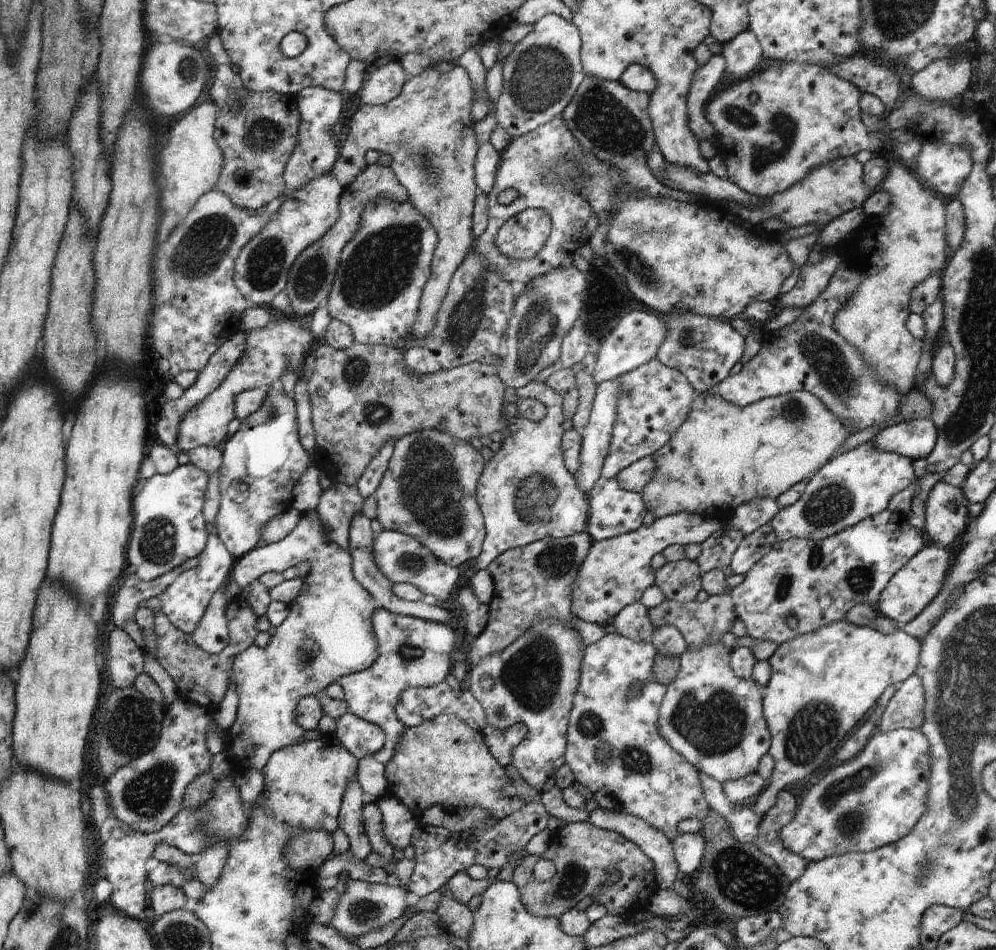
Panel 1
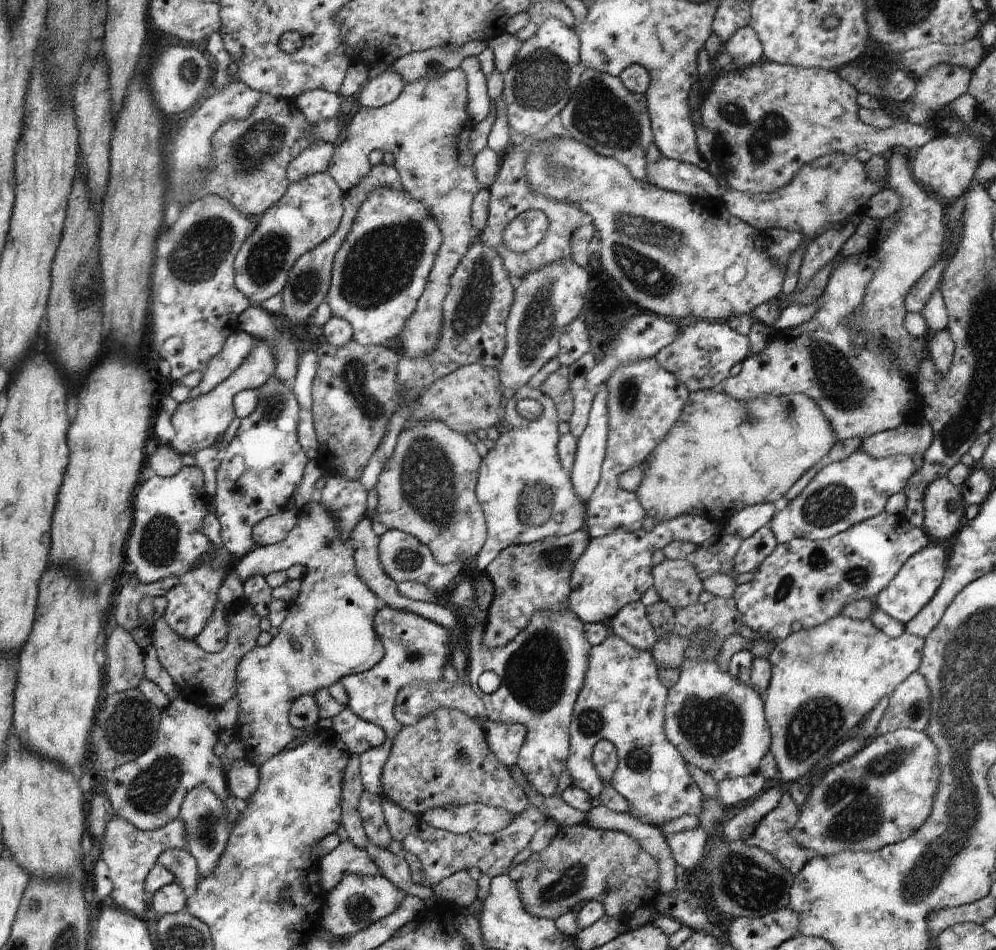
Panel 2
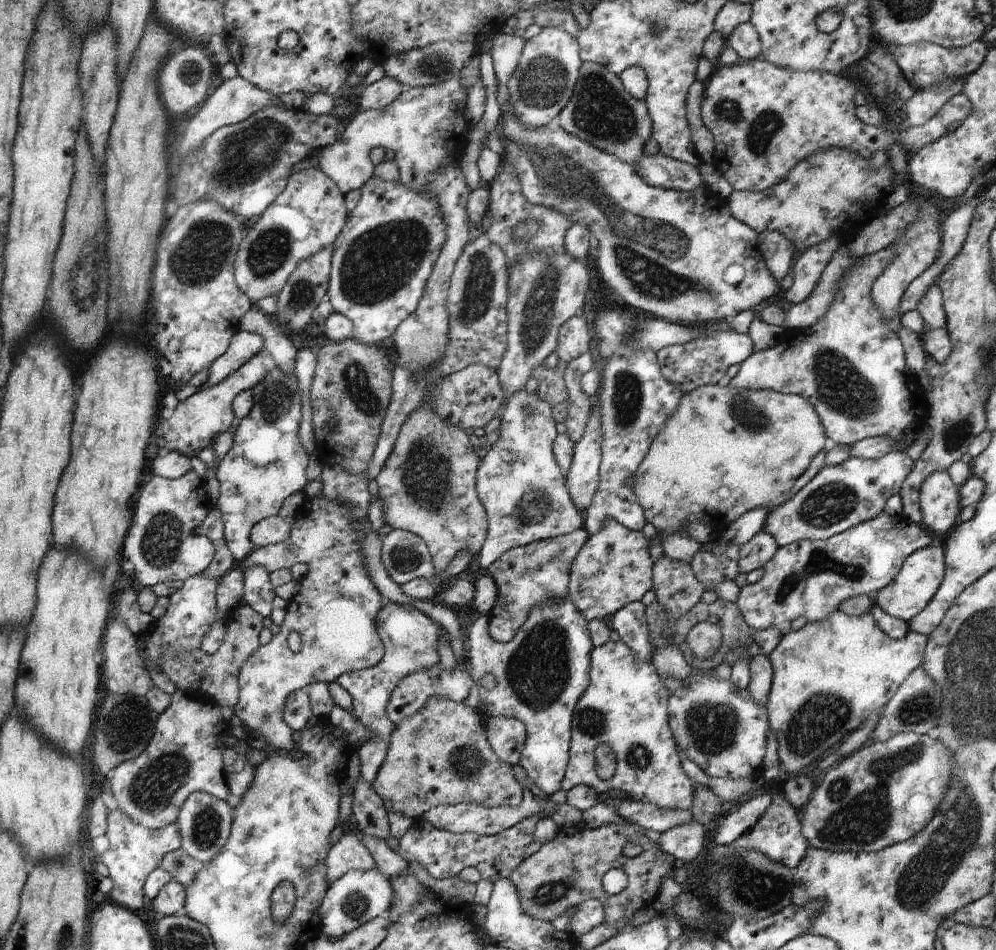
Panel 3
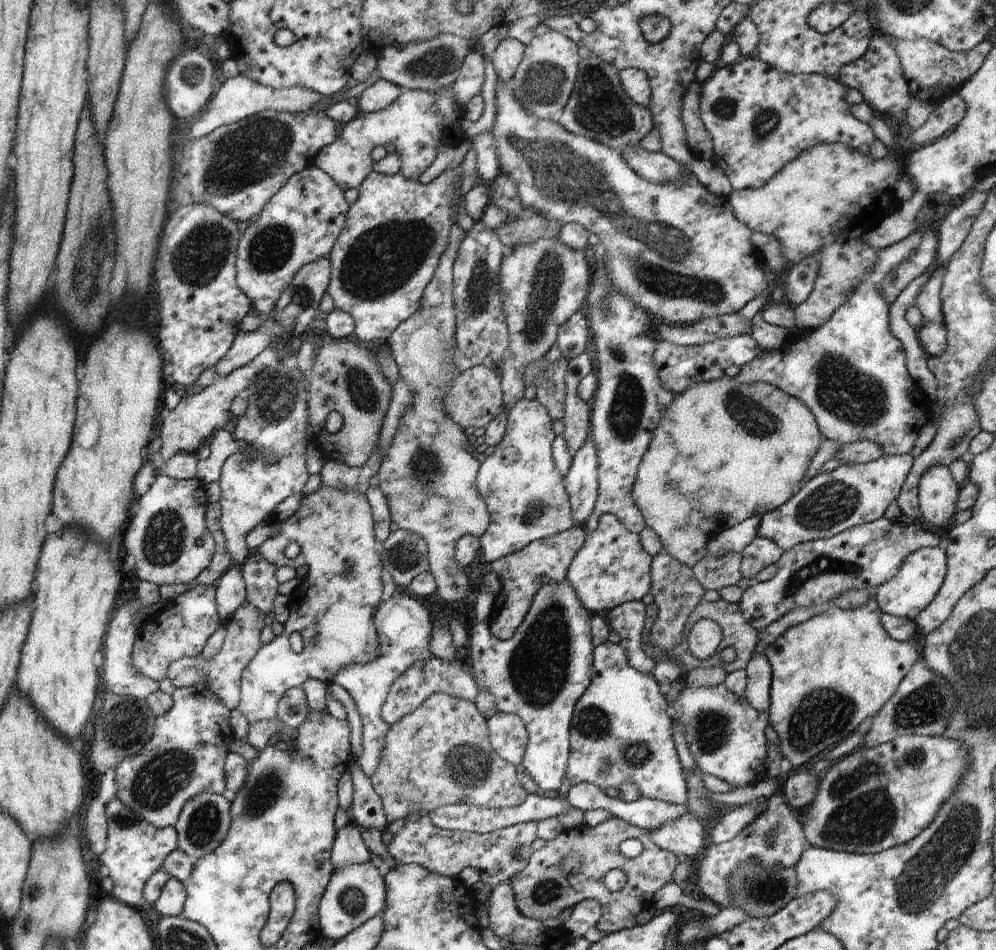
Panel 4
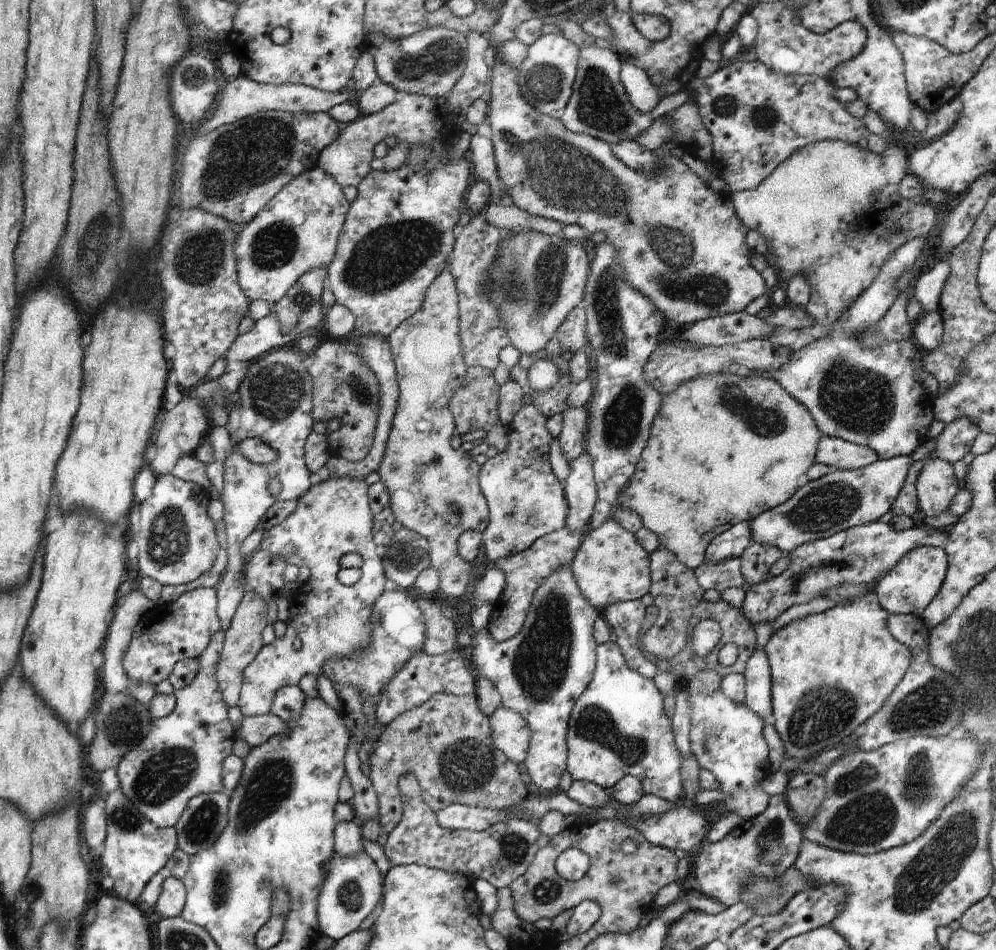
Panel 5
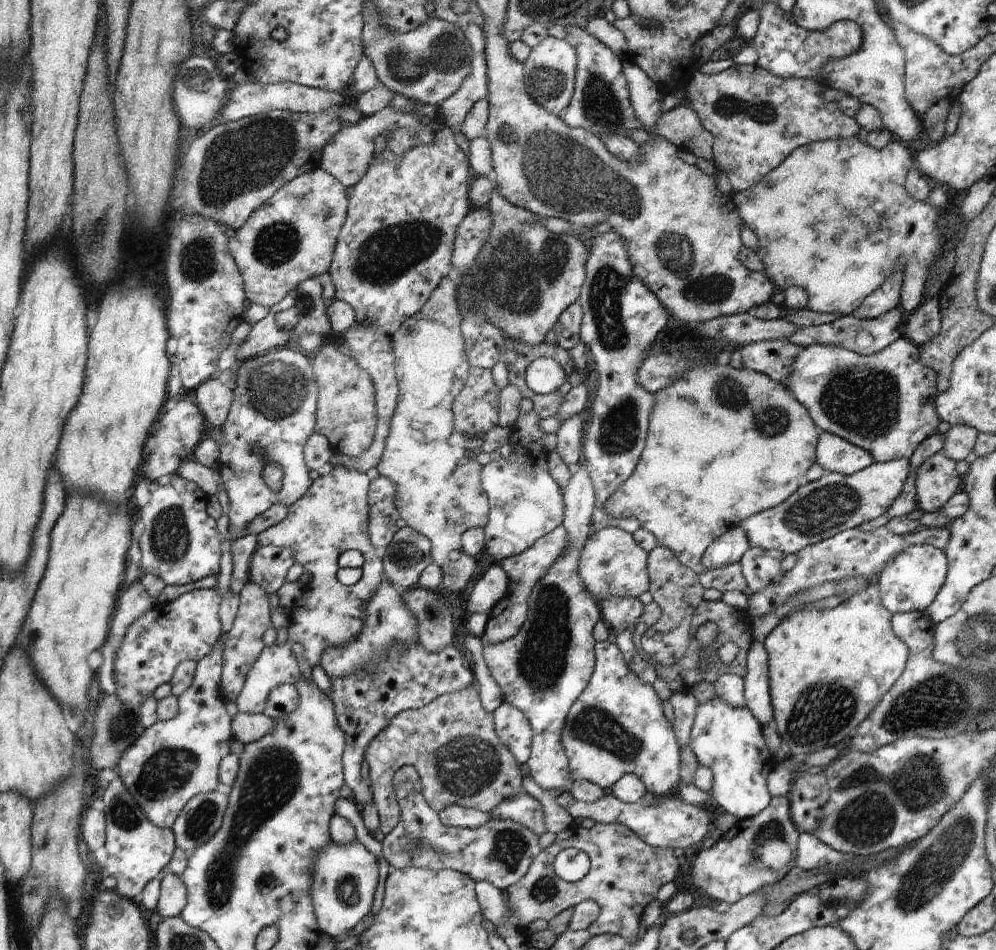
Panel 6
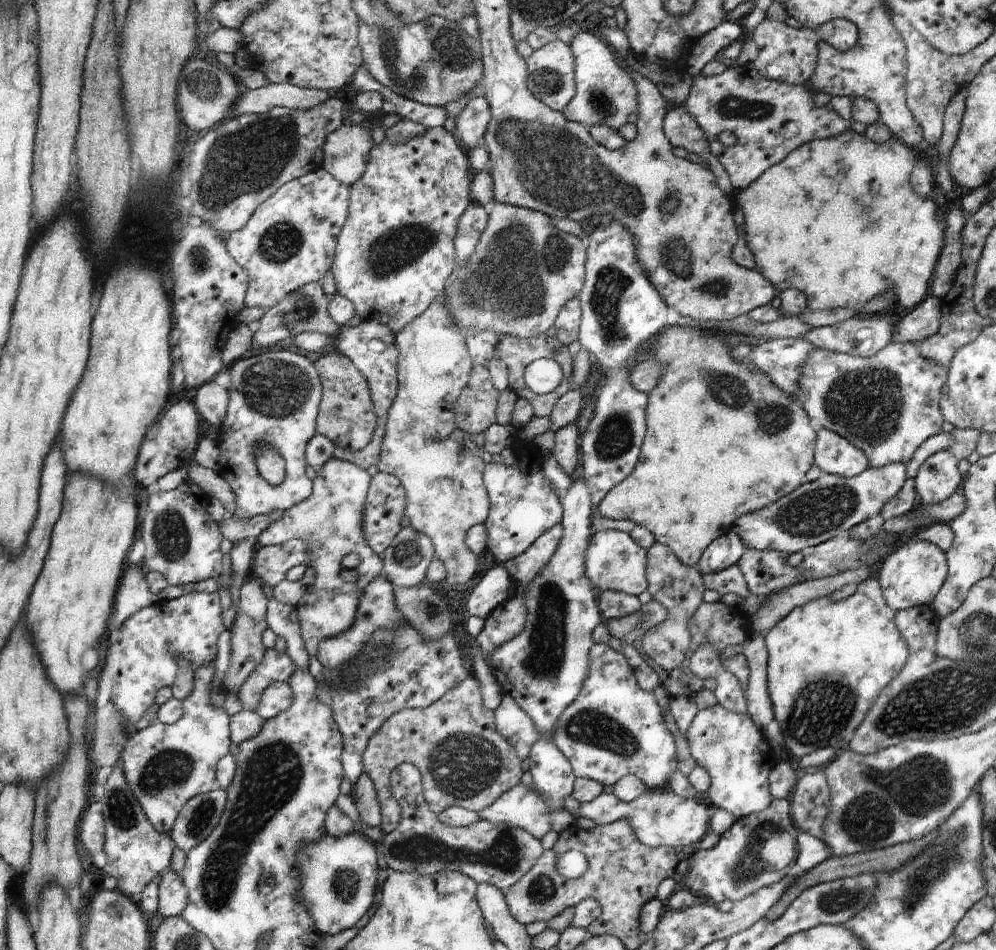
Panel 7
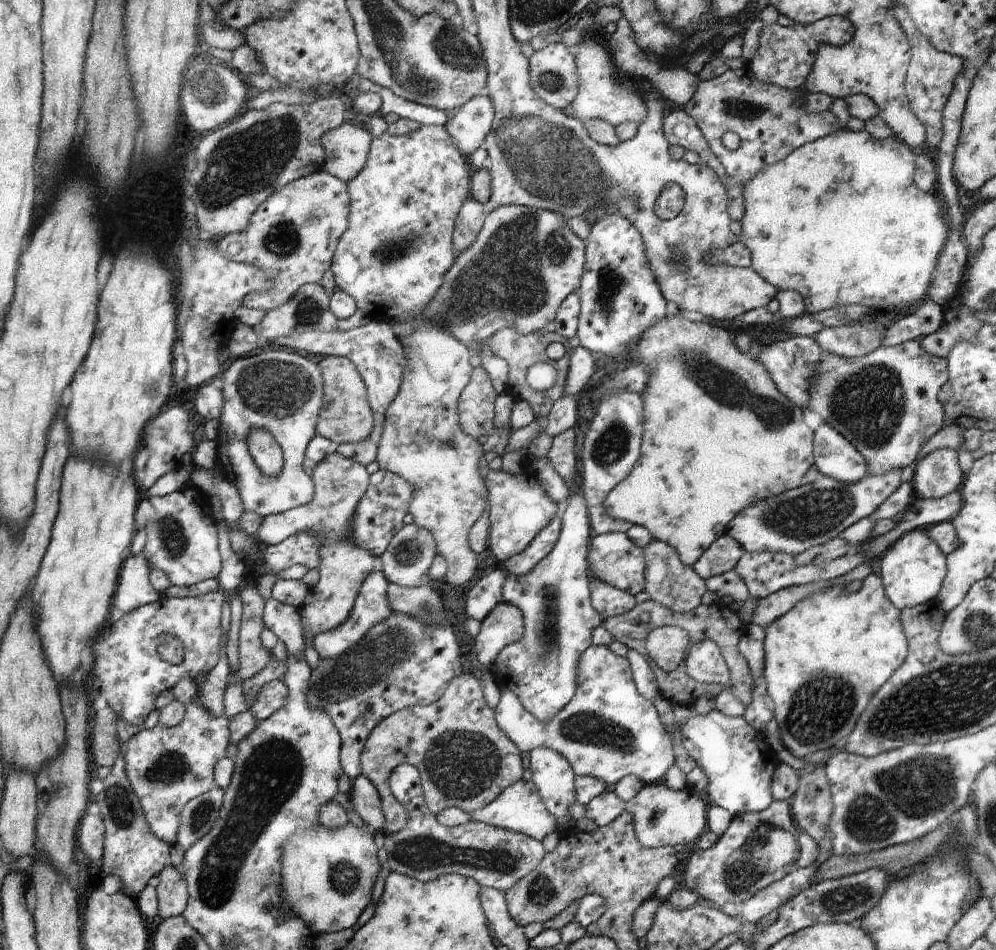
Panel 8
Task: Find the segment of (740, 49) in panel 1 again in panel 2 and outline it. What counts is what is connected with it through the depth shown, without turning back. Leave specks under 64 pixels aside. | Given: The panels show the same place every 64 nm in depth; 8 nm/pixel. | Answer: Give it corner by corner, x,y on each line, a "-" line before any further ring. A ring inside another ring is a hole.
748,25
736,30
734,35
722,44
721,51
732,56
733,68
742,70
763,60
763,48
754,29

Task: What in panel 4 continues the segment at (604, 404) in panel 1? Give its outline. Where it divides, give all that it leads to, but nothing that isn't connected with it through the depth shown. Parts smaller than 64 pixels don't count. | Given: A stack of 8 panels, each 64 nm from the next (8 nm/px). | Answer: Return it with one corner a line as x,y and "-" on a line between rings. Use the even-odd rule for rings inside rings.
588,435
584,446
573,456
568,474
563,477
563,485
572,507
572,520
583,527
588,520
598,498
598,457
592,436

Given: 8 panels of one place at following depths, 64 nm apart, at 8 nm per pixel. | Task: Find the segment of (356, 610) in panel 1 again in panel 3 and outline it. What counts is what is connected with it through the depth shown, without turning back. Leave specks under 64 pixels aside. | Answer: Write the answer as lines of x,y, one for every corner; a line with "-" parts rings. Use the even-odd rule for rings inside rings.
323,495
306,497
293,516
289,532
292,548
286,548
285,542
268,544
254,548
240,564
235,564
236,575
243,574
244,568
252,566
262,566
270,572
276,569
290,569
297,562
308,566
308,572
300,579
301,590
294,601
287,606
287,615
280,625
280,632
274,635
268,644
260,645
258,650
244,662
238,674
239,699
238,704
233,708
233,714
236,714
246,726
248,737
258,732
271,751
288,752
296,744
298,733
293,731
282,718
284,704
292,692
306,688
312,682
324,682
329,685
346,672
376,666
384,656
384,647
378,632
375,631
375,620
380,608
384,608
388,600
372,584
362,560
362,540
364,540
364,526
369,526
368,518
364,516
364,520
356,520
350,510
352,506
342,504
340,500
330,500
-
290,632
296,632
300,636
302,640
300,652
293,652
288,647
286,640

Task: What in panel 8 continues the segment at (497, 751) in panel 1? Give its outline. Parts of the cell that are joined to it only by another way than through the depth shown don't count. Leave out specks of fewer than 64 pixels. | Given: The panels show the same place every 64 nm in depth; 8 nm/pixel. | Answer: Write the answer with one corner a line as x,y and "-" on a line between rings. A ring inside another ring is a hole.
591,645
583,654
578,666
577,692
570,703
547,724
541,724
529,714
518,698
501,688
501,700
495,710
495,722
501,732
520,753
531,752
540,746
552,748
572,766
579,776
592,776
606,785
616,784
627,775
636,776
644,785
665,782
668,769
675,766
675,749
671,734
663,726
654,704
636,689
628,660
616,656
608,646

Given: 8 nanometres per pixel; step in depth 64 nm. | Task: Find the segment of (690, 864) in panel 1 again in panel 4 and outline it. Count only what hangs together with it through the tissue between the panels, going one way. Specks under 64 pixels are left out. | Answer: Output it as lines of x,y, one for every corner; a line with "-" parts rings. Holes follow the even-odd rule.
687,811
676,820
668,820
664,826
656,830
648,830
649,837
656,846
674,853
676,856
686,856
690,862
700,856
700,852
708,843
709,834
702,827
700,820

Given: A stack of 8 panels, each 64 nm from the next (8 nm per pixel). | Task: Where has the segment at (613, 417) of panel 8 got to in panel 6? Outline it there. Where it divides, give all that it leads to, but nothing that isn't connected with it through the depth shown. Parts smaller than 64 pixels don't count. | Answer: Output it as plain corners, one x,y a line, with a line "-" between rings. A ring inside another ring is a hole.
614,230
602,235
598,234
592,239
588,260
586,260
586,278
577,302
583,310
580,336
584,338
582,342
586,342
592,352
593,364
596,364
597,378
600,382
594,402
587,410
591,414
592,420
590,420
590,426
582,440
581,460
588,470
595,494
591,523
595,531
614,527
633,534
636,529
641,527
640,522
632,517
614,518
604,510
604,504
611,498
616,488
628,480
629,476
632,476
644,450
654,396
638,384
636,376
638,376
638,370
640,370
643,360
649,355
648,350
652,348
652,342
656,340
658,332
672,319
672,316
668,314
666,308
662,307
660,300
634,276
632,264
628,260
628,248
624,246
624,240
621,240

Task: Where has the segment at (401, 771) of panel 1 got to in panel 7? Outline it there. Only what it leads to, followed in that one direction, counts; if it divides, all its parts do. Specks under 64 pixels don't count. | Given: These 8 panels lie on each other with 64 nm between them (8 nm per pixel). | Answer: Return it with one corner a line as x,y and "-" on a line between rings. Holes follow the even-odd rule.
470,674
464,682
450,688
440,700
426,708
396,712
370,736
362,756
363,772
370,776
374,784
381,812
379,826
384,834
398,828
402,820
402,810
390,788
390,776
397,766
404,763
416,765
421,772
425,801
429,804
430,810
437,815
450,807
462,807
474,812
484,810
492,806
504,792
520,784
521,776
524,774
516,750
496,730
494,712
484,706
481,686
473,674

